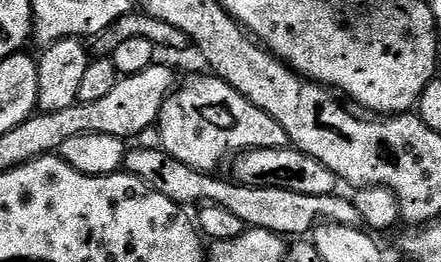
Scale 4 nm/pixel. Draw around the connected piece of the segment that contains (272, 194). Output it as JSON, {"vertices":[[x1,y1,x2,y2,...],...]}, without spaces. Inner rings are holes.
{"vertices":[[132,148,128,152,125,162,126,172,132,177,140,177,144,183,153,191,157,191,161,195,165,195,170,201,176,201,178,205,184,207,202,206,204,203,209,205,220,205,225,207,225,211,230,211,232,215,237,215,237,219,241,219,241,223,245,227,253,229,264,229,265,231,273,231,287,239,299,239,304,235,314,234,316,227,321,224,325,225,344,225,345,227,356,227,360,224,361,218,354,200,350,196,339,197,338,192,329,195,297,195,297,191,289,191,281,187,253,187,252,185,241,185,234,179,222,181,219,175,210,173,202,173,193,167,189,167,185,163,181,163,177,159,173,159,173,155,164,153,162,148,155,149,135,149]]}

